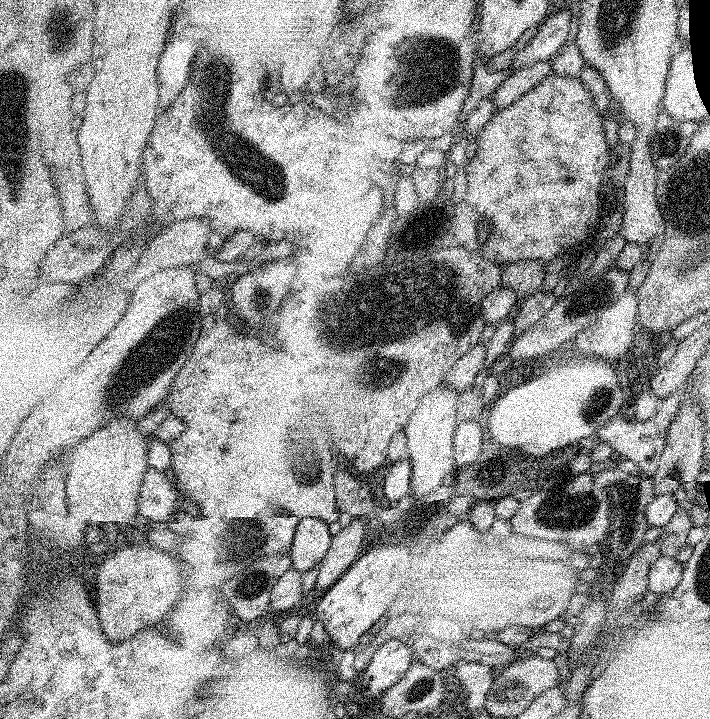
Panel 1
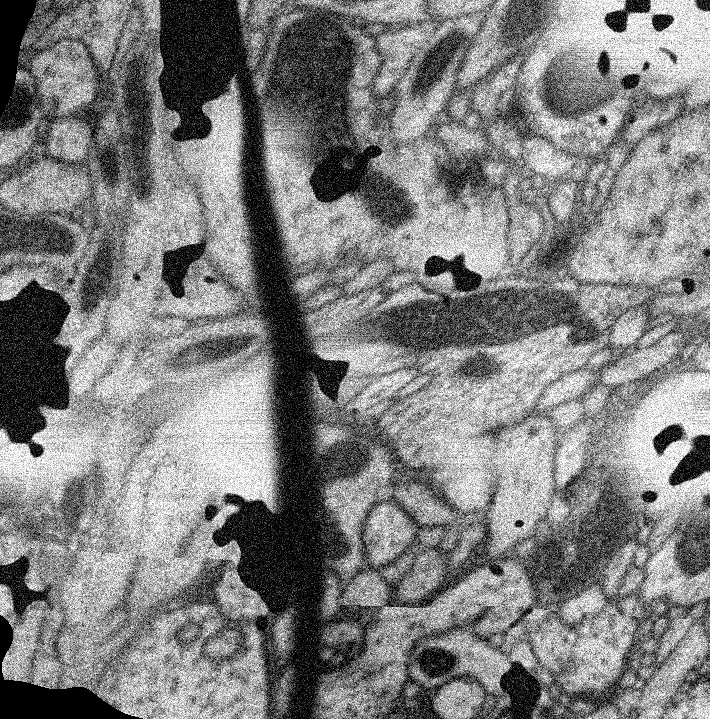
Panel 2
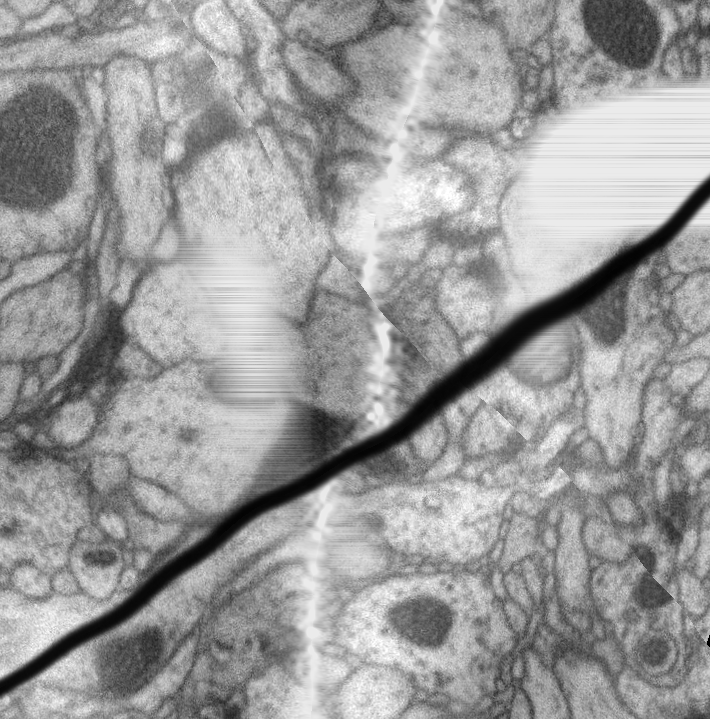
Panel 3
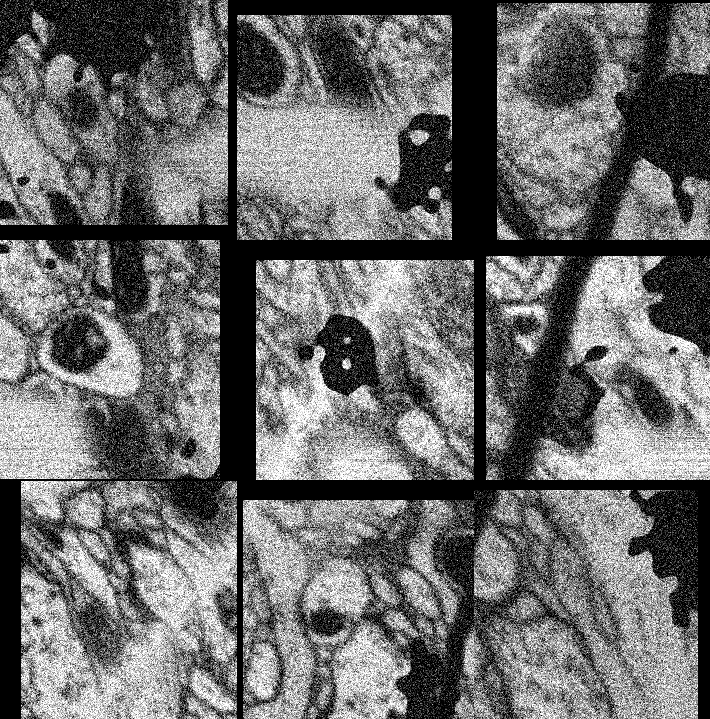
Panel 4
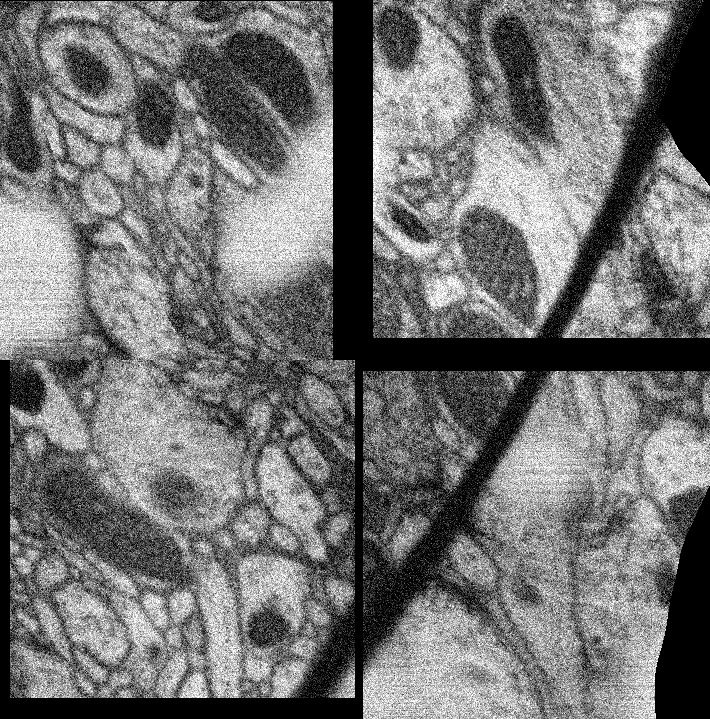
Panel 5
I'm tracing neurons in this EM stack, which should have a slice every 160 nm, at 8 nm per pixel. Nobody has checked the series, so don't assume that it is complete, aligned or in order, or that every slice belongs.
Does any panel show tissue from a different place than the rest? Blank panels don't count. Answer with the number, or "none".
3

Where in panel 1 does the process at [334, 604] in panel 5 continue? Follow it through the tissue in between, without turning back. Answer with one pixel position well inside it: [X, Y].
[289, 591]

